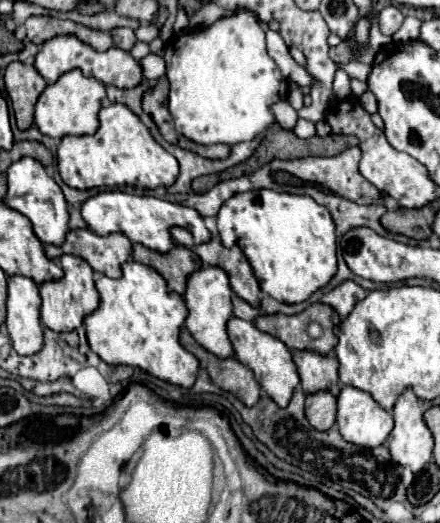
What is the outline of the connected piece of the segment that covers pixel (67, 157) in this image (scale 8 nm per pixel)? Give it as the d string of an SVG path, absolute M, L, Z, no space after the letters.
M110 103L100 109L100 127L94 135L64 137L58 145L58 171L62 181L74 189L94 189L94 187L170 187L178 177L178 161L162 149L154 137L148 133L144 123L120 103Z

